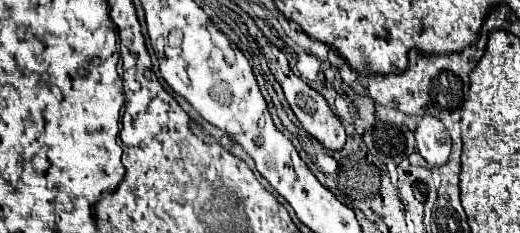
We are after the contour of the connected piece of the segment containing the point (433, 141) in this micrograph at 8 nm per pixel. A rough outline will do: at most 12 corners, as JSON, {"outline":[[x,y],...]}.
{"outline":[[435,116],[415,128],[419,154],[437,168],[449,158],[451,136]]}

